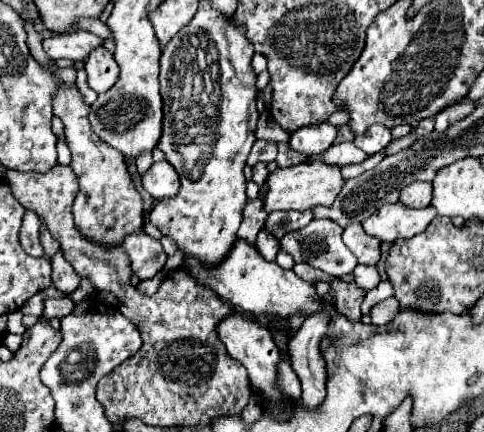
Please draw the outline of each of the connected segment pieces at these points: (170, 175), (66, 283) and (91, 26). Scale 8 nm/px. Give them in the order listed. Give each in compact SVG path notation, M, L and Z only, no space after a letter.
M169 161L153 163L147 169L147 173L141 177L141 183L143 183L143 189L151 193L151 197L155 199L173 197L179 191L179 175L175 173Z
M59 251L55 257L51 257L51 263L53 263L53 285L55 285L63 295L73 293L73 291L79 287L81 277L75 275L75 269L67 263L67 259L63 257L61 251Z
M79 19L77 31L79 31L79 29L83 29L83 31L91 31L91 33L95 33L95 35L99 35L99 37L103 39L113 37L109 27L107 27L107 23L101 21L101 19Z

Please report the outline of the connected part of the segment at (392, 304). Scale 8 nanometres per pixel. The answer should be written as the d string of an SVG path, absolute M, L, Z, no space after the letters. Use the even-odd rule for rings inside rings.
M392 296L378 304L370 310L372 323L382 326L390 323L399 310L398 300Z

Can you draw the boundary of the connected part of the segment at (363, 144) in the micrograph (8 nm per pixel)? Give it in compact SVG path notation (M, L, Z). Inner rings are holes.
M369 127L367 133L355 137L355 145L363 149L367 155L379 153L391 143L391 131L387 127Z

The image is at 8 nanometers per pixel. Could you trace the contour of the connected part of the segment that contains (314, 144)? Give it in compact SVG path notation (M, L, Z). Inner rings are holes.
M313 123L311 127L303 127L301 131L295 131L291 135L289 145L295 151L301 151L305 155L319 155L327 151L337 137L337 127L331 123Z

